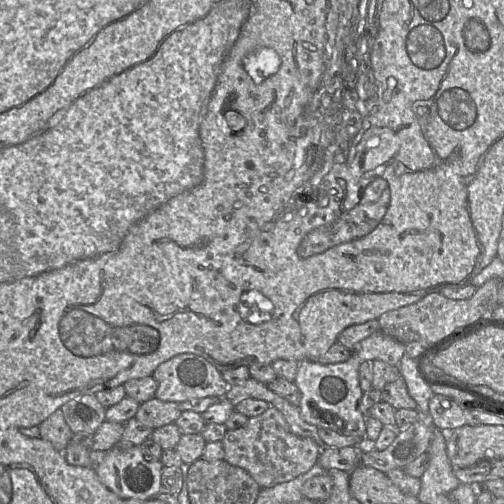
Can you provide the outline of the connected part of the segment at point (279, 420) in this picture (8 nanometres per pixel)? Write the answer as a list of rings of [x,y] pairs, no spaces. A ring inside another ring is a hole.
[[[269,406],[265,412],[258,416],[250,417],[243,427],[227,430],[221,442],[224,449],[224,460],[246,470],[261,488],[269,488],[288,482],[306,473],[318,462],[322,451],[322,448],[313,439],[294,434],[283,414],[273,406]]]

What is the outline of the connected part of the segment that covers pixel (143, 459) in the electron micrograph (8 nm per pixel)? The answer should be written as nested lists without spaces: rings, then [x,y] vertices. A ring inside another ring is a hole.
[[[115,446],[107,451],[98,465],[96,473],[100,481],[121,498],[148,500],[161,492],[163,464],[160,460],[148,460],[140,446]]]

